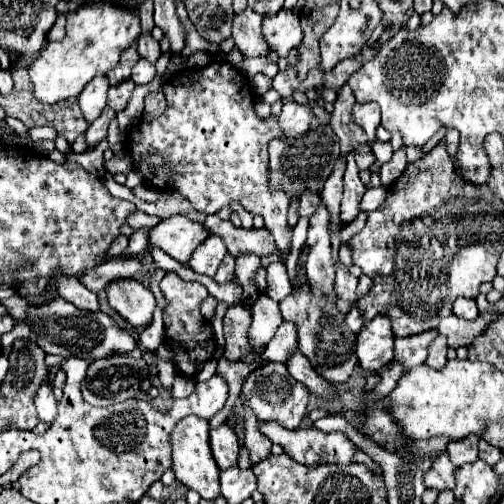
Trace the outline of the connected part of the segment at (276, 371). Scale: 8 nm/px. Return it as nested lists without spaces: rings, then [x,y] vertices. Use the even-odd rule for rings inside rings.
[[[264,362],[256,372],[252,372],[244,386],[242,392],[246,394],[250,408],[254,410],[258,422],[276,422],[288,430],[296,430],[302,422],[302,418],[306,416],[306,404],[308,404],[308,390],[302,388],[302,384],[298,384],[298,380],[294,380],[288,372],[288,368],[284,364],[278,362]]]

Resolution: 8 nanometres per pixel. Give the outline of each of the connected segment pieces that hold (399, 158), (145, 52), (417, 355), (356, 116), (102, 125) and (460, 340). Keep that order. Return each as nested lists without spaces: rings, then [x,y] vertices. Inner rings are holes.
[[[400,146],[400,148],[394,152],[392,160],[386,162],[386,164],[382,164],[382,168],[380,168],[382,186],[388,188],[388,186],[402,174],[404,166],[406,166],[406,146]]]
[[[140,34],[140,38],[136,40],[136,44],[138,44],[138,54],[142,58],[146,58],[148,62],[156,64],[156,60],[162,54],[162,50],[160,50],[160,44],[152,38],[152,34]]]
[[[438,330],[422,332],[418,336],[408,336],[408,338],[396,338],[394,358],[402,362],[406,368],[420,366],[426,360],[426,350],[436,336],[438,336]]]
[[[354,104],[352,120],[368,134],[368,144],[376,140],[376,128],[380,126],[380,108],[378,104]]]
[[[104,108],[104,112],[100,114],[100,118],[90,124],[90,128],[86,130],[86,144],[88,144],[88,148],[96,148],[96,146],[106,138],[108,124],[110,124],[110,120],[112,120],[114,116],[116,116],[116,114],[110,112],[110,108]]]
[[[484,312],[480,314],[476,320],[468,322],[462,320],[458,316],[448,316],[446,320],[442,320],[442,324],[438,326],[440,334],[448,338],[448,346],[450,348],[468,348],[472,344],[472,340],[480,334],[486,332],[486,328],[490,326],[490,322],[498,320],[496,312]]]

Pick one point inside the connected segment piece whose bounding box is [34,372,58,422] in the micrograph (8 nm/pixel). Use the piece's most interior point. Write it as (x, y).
(45, 402)

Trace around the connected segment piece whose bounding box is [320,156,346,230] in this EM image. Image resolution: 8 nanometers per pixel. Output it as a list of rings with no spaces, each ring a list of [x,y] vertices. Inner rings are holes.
[[[340,156],[340,160],[336,162],[334,166],[334,172],[330,174],[330,178],[326,180],[326,188],[322,190],[322,200],[326,202],[328,210],[330,210],[330,216],[332,216],[332,224],[330,224],[330,230],[336,230],[340,220],[338,220],[338,204],[340,204],[340,198],[342,198],[342,176],[344,176],[344,170],[346,170],[346,158]]]

